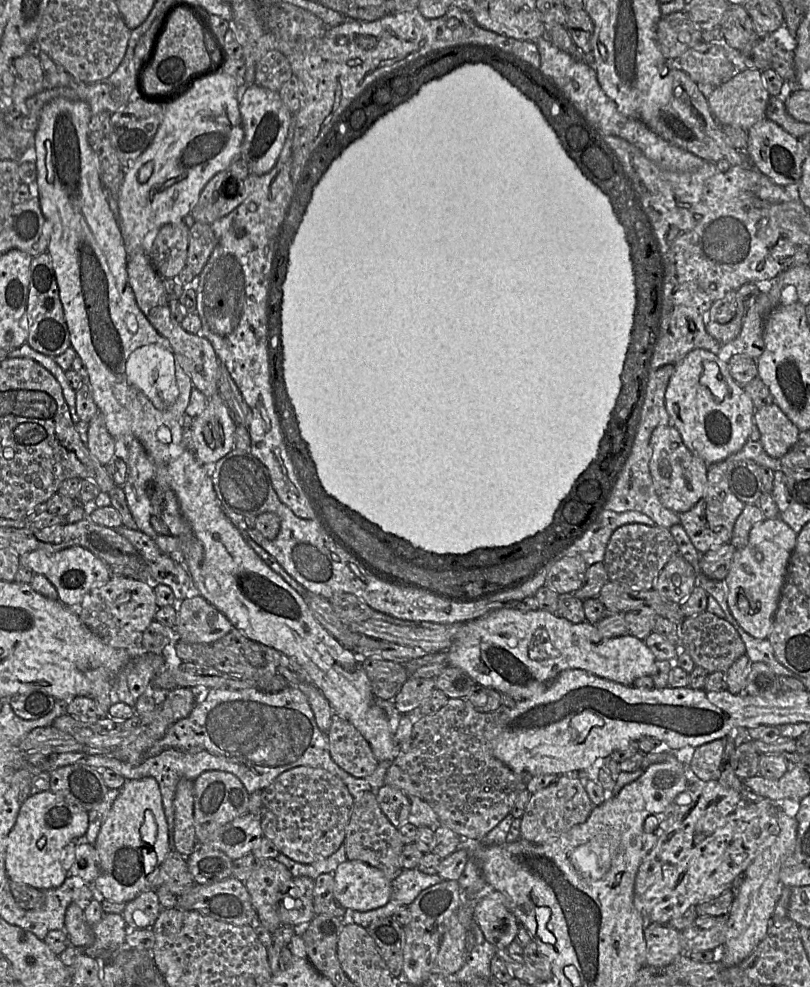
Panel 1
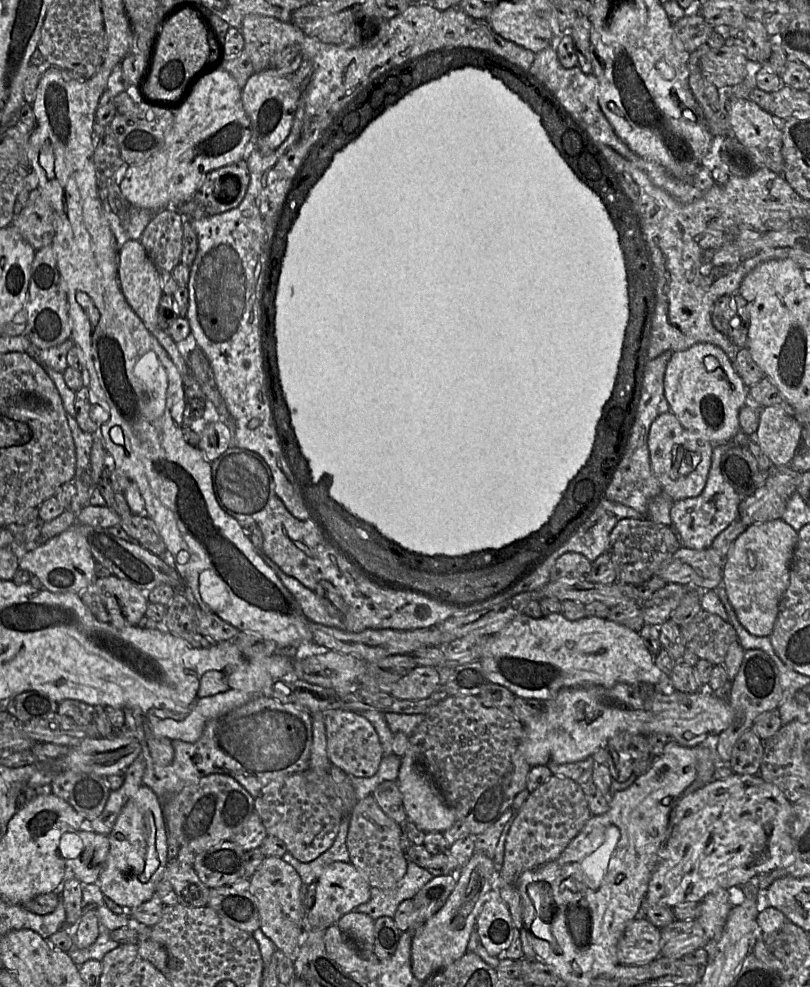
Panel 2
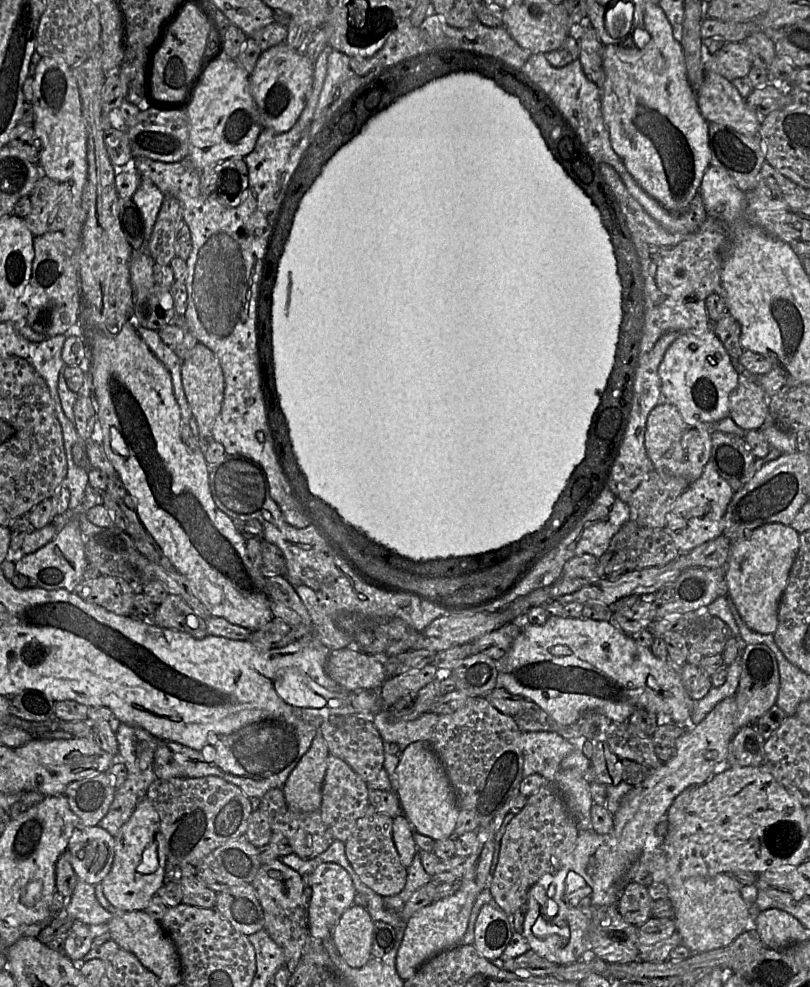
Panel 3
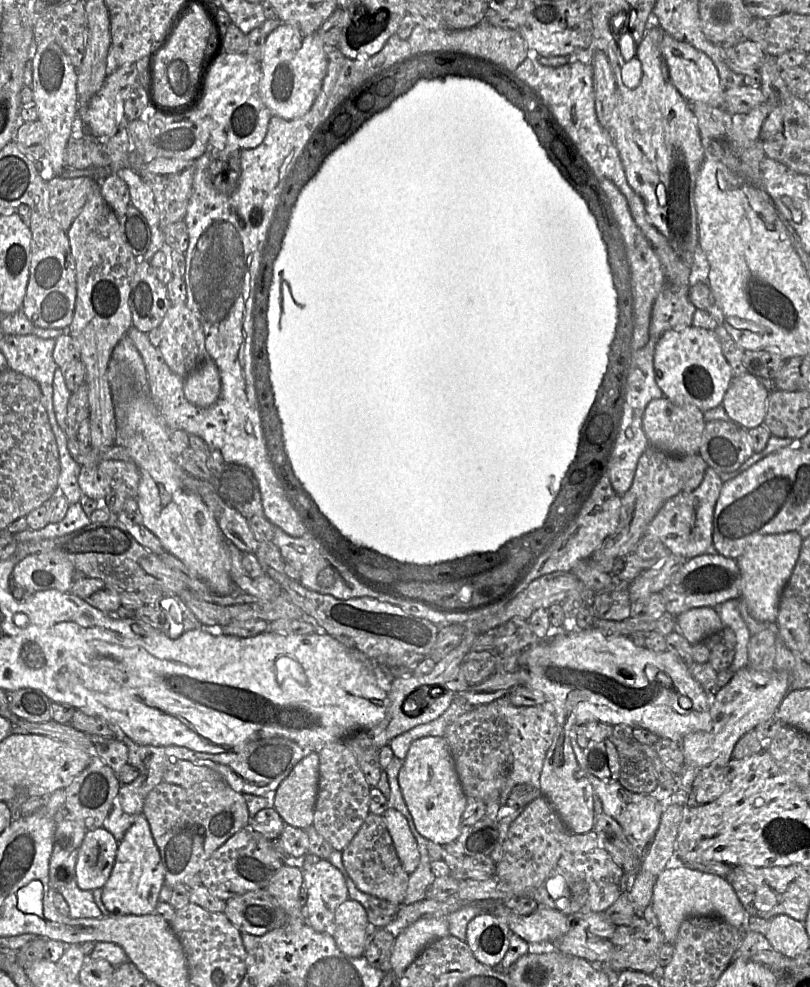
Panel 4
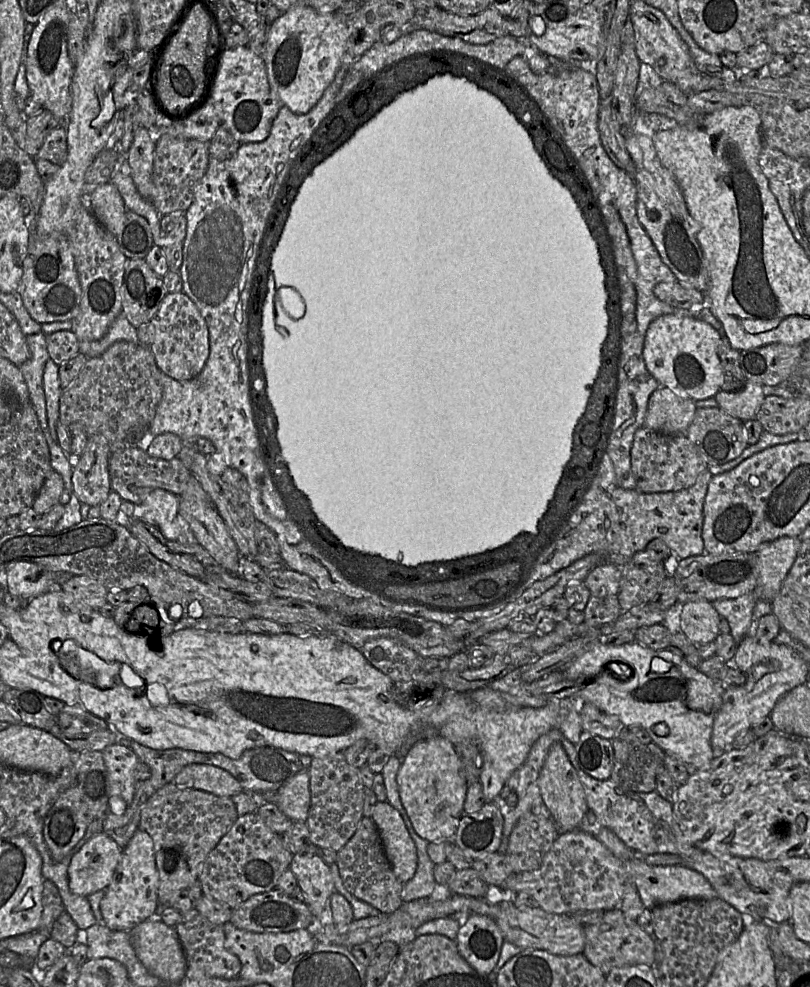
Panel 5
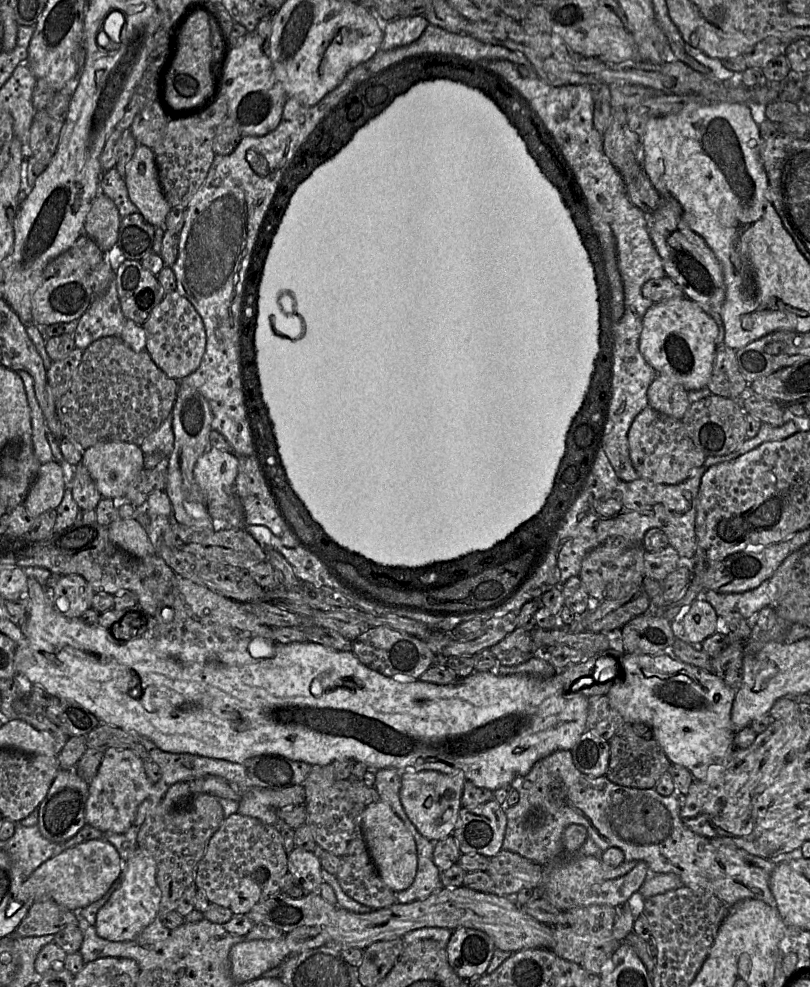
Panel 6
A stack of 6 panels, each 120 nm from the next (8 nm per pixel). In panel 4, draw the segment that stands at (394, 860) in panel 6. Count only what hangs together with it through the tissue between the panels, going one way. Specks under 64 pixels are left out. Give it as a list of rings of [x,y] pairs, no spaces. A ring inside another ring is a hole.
[[[388,807],[382,818],[393,840],[395,850],[406,873],[411,874],[419,864],[419,850],[407,819],[394,807]]]

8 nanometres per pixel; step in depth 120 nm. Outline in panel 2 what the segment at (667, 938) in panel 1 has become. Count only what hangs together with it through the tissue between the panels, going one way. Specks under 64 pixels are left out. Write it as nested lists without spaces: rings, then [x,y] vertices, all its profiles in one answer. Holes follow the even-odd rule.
[[[645,918],[633,920],[619,940],[617,958],[622,965],[645,965],[661,955],[660,929]]]

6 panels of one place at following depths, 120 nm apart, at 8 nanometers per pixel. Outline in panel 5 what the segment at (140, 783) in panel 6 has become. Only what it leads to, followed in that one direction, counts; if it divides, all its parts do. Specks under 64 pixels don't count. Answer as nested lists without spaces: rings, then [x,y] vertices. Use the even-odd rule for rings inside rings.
[[[119,743],[107,746],[102,755],[107,771],[109,798],[118,797],[127,806],[130,805],[137,786],[135,770],[138,757],[130,748]]]

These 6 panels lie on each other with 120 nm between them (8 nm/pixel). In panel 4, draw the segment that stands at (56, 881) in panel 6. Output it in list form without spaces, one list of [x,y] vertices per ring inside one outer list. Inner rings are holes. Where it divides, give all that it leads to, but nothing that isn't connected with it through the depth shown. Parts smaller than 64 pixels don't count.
[[[103,827],[86,832],[75,867],[76,881],[81,889],[104,887],[114,867],[118,845]]]

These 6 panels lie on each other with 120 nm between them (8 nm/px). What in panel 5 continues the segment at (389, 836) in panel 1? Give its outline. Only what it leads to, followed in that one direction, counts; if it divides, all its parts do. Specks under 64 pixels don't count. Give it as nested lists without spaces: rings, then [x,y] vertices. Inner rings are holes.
[[[371,817],[361,819],[354,835],[337,852],[337,865],[345,888],[354,897],[370,904],[381,913],[392,913],[404,903],[401,897],[404,884],[393,872],[378,829]]]

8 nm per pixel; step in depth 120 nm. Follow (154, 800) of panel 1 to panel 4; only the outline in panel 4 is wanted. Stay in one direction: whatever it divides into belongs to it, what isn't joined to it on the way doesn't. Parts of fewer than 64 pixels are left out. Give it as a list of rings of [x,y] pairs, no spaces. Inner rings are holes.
[[[141,814],[119,842],[114,867],[103,887],[102,900],[111,915],[155,913],[164,883],[164,867],[160,852],[154,842],[148,821]]]

